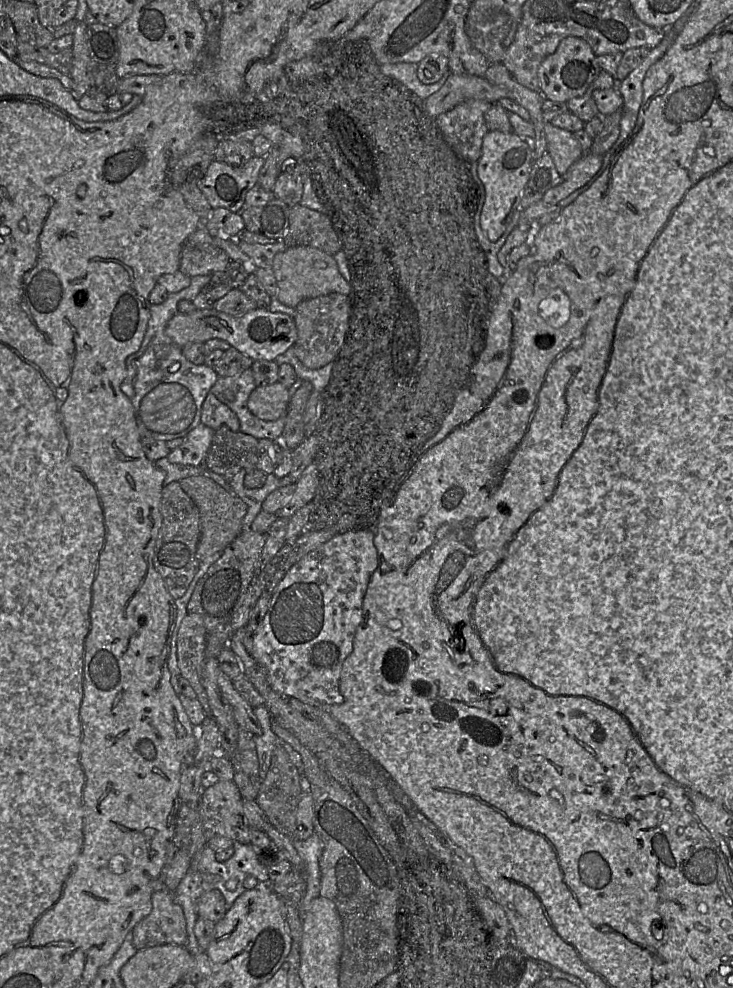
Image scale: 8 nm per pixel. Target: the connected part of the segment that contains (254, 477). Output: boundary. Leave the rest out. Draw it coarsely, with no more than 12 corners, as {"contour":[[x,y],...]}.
{"contour":[[222,426],[204,466],[227,482],[243,469],[260,488],[255,437]]}

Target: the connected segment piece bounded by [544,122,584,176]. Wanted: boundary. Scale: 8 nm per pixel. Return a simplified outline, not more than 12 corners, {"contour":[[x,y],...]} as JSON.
{"contour":[[544,122],[547,152],[562,176],[582,156],[574,133]]}

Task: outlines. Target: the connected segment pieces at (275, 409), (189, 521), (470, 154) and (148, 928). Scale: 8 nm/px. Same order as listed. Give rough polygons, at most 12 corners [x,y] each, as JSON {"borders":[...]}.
{"borders":[[[280,382],[256,387],[248,409],[257,418],[285,416],[289,390]],[[180,483],[162,489],[153,566],[172,598],[199,570],[200,513]],[[468,100],[435,118],[449,147],[477,162],[493,105]],[[158,882],[132,929],[136,950],[187,943],[174,893]]]}

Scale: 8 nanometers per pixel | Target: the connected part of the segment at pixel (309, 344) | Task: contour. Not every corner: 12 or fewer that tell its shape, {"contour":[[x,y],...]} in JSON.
{"contour":[[350,297],[303,300],[294,353],[309,369],[334,362],[350,325]]}

